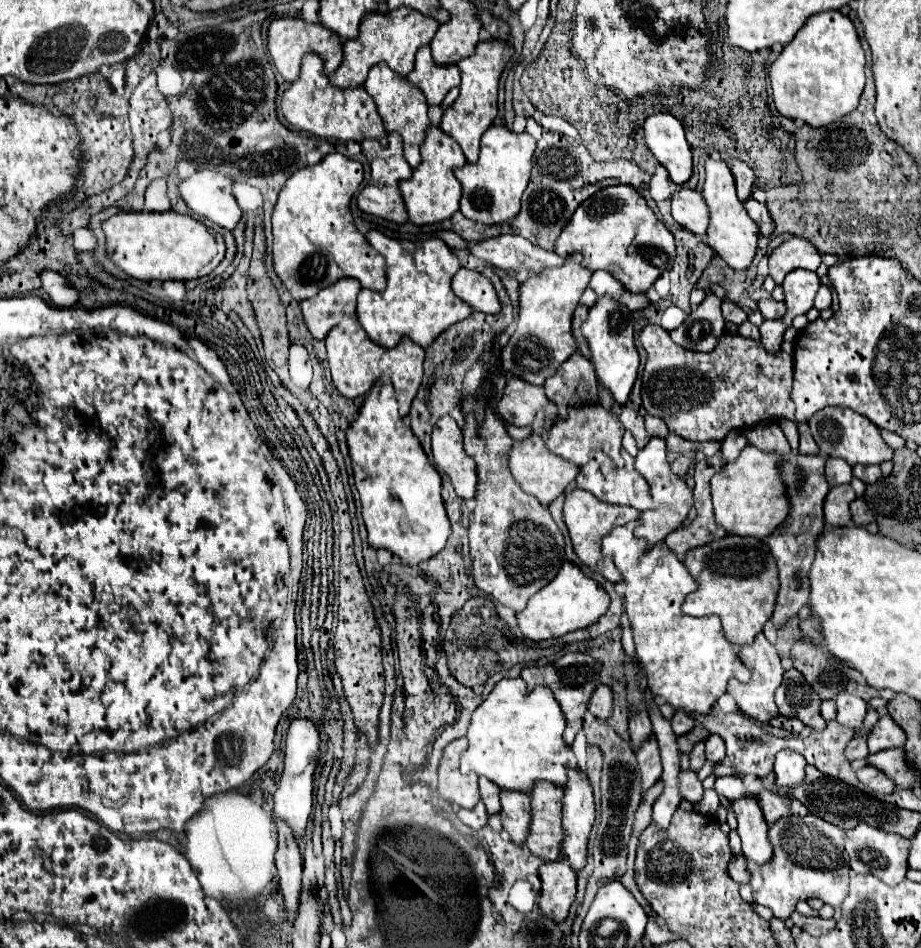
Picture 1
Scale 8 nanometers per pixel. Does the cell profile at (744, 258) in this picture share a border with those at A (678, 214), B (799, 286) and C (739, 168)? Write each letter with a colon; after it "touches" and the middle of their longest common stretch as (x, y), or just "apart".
A: touches (708, 212)
B: apart
C: touches (734, 181)

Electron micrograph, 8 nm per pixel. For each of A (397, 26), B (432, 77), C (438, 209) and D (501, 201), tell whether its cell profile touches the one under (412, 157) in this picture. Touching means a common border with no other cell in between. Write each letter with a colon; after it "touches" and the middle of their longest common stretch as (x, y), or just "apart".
A: touches (388, 68)
B: touches (419, 89)
C: touches (421, 146)
D: apart

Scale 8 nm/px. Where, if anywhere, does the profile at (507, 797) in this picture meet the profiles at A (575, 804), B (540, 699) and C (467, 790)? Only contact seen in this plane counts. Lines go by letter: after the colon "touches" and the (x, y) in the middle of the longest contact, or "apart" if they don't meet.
A: apart
B: touches (514, 790)
C: apart

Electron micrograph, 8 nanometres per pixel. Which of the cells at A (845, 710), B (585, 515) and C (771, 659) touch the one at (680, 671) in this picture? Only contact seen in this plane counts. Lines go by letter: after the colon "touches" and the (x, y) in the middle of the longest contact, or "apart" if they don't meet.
A: apart
B: touches (609, 555)
C: touches (744, 666)

